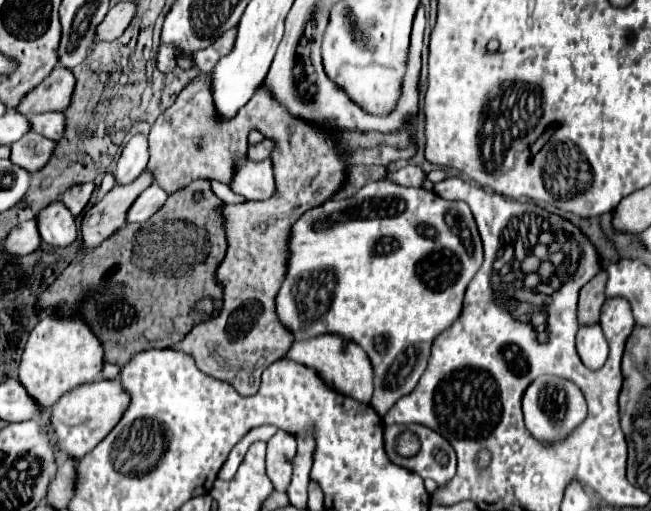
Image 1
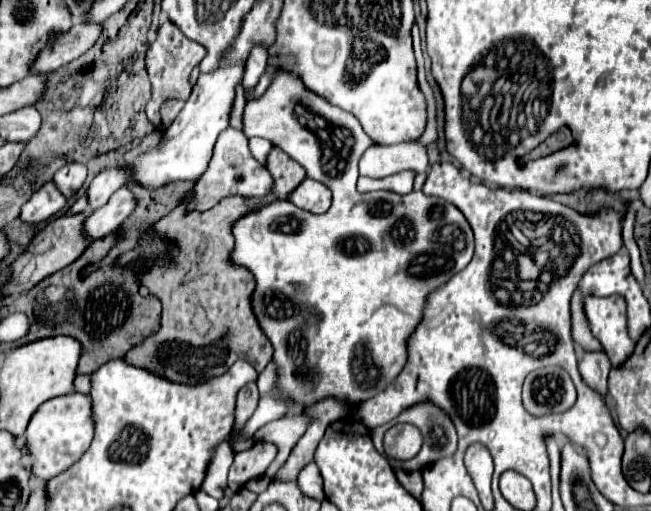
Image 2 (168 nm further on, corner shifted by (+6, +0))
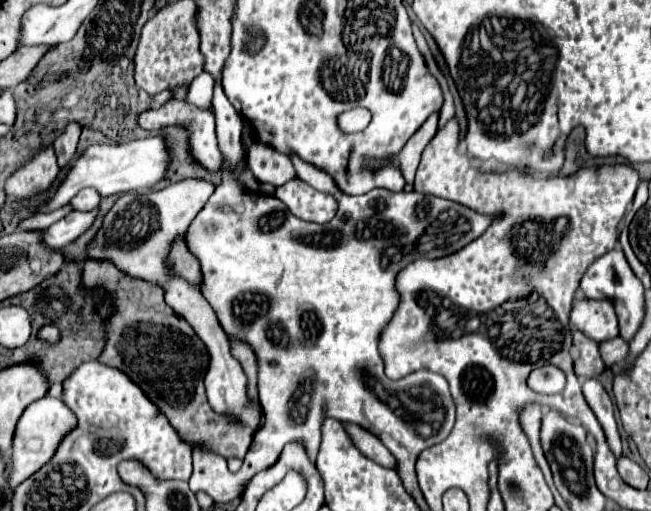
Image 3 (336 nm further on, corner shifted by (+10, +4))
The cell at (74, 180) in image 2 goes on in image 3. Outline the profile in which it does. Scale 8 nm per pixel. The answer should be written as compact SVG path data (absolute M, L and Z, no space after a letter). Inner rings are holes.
M71 124L63 136L57 138L57 142L53 142L53 148L55 148L55 156L57 156L57 164L59 168L65 168L75 152L77 152L77 142L79 142L79 134L81 134L81 128L77 124Z

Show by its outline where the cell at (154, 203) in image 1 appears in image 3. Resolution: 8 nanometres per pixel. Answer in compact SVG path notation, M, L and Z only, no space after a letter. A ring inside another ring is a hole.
M99 208L89 210L89 212L73 210L65 218L61 218L59 222L55 222L47 230L43 230L45 244L53 246L53 248L63 248L63 246L75 242L81 234L85 234L93 226L93 222L97 218L97 212L99 212Z

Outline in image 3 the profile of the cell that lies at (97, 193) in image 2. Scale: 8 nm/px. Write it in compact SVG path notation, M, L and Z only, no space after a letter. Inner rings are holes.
M93 188L81 190L81 192L71 200L73 208L75 208L75 210L83 210L83 212L97 208L99 202L101 202L101 194L97 194L97 190L93 190Z

